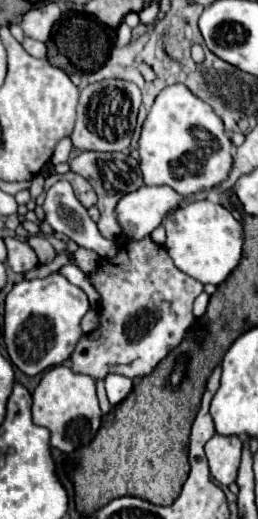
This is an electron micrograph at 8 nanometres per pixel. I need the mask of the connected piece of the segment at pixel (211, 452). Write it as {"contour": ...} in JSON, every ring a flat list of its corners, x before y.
{"contour":[[214,434,206,442,206,456,208,456,210,472,222,486,230,486,232,482,236,482,236,474,240,466,240,452,242,452,242,440,238,436]]}

